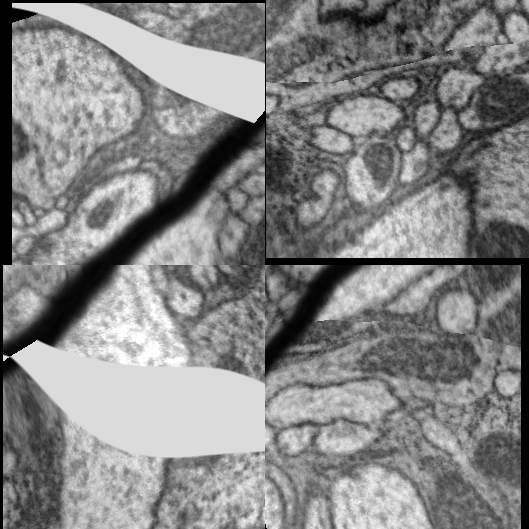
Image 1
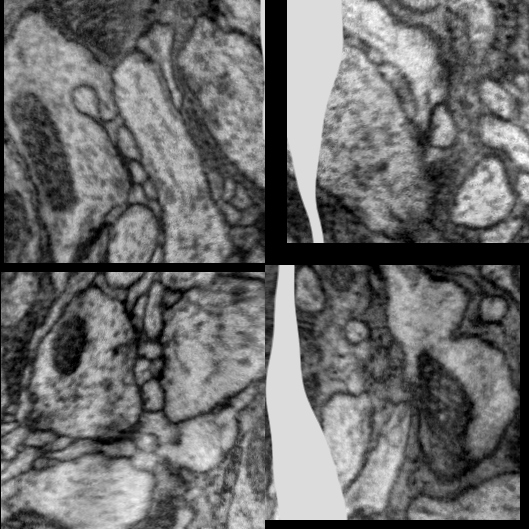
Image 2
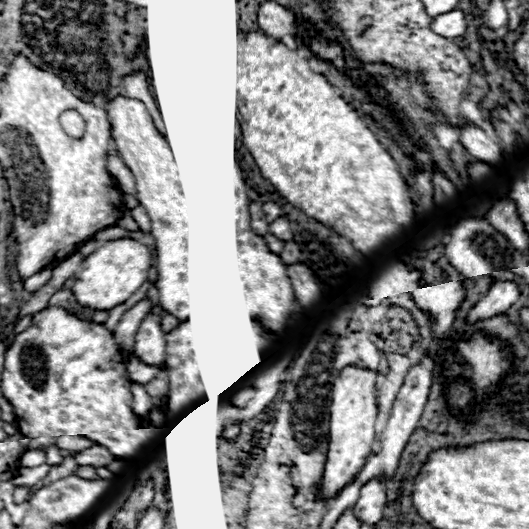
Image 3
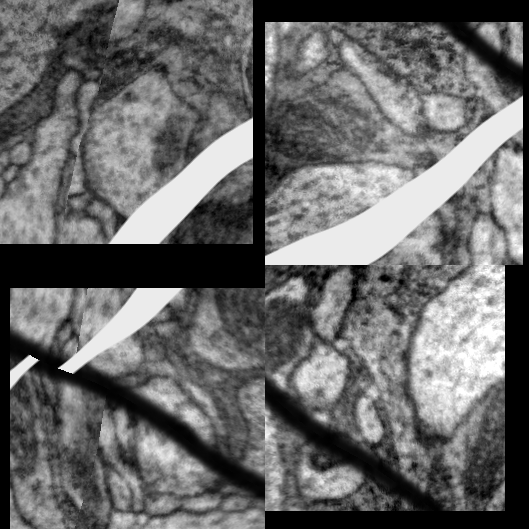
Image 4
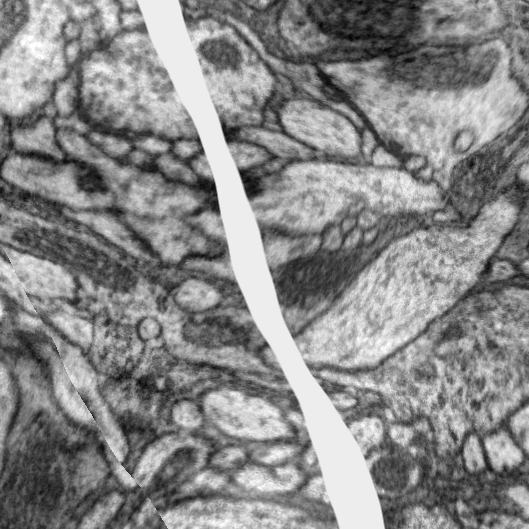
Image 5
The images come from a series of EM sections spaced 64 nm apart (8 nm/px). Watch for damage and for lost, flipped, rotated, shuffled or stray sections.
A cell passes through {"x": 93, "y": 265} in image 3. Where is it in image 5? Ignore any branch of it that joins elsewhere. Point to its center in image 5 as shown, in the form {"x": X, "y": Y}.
{"x": 313, "y": 124}

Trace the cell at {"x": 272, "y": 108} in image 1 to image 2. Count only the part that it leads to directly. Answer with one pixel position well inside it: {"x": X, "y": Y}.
{"x": 356, "y": 331}

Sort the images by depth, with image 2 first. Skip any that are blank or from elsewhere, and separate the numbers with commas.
2, 3, 5, 4, 1

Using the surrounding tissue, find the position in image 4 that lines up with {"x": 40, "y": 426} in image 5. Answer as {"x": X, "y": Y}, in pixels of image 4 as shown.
{"x": 375, "y": 141}

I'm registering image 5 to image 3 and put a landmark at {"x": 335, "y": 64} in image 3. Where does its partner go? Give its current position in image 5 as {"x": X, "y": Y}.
{"x": 445, "y": 332}

